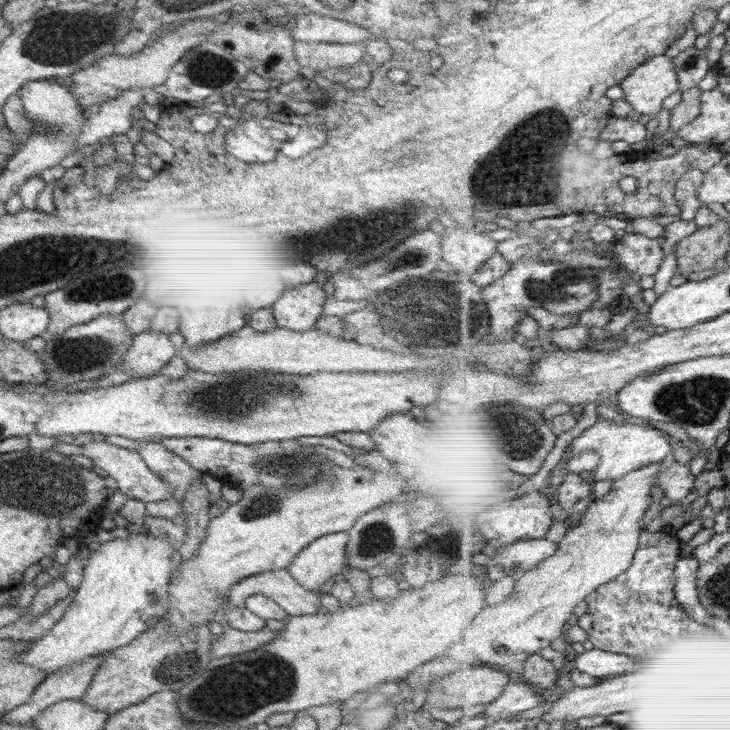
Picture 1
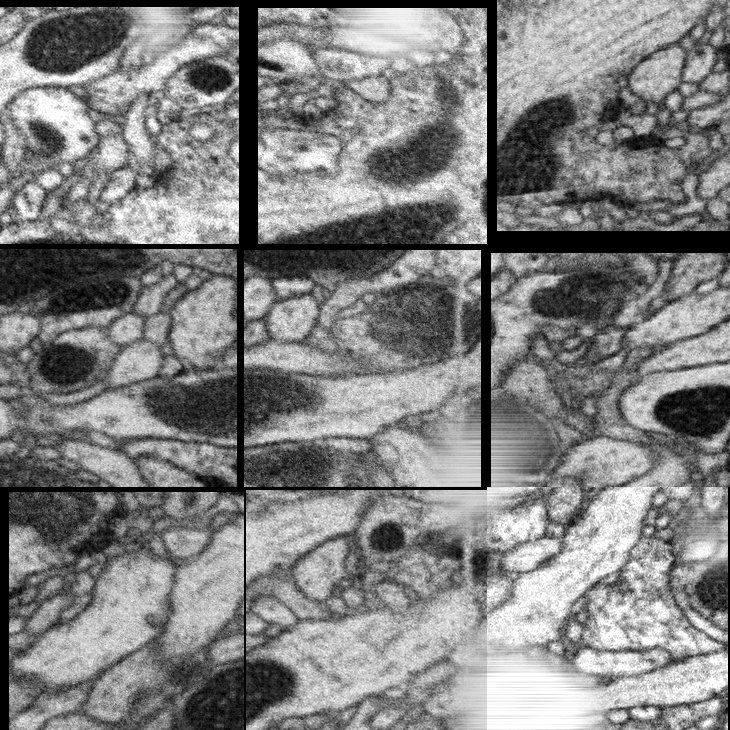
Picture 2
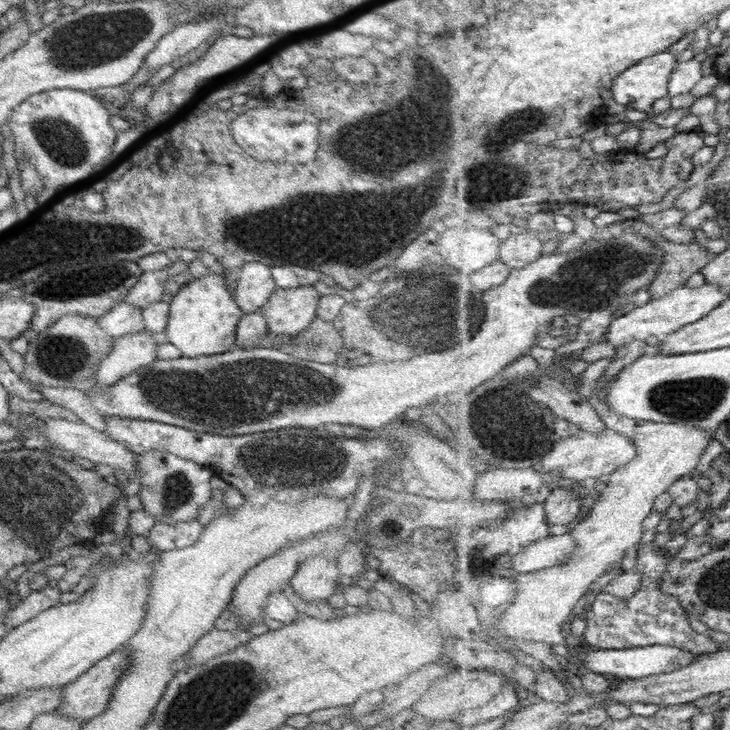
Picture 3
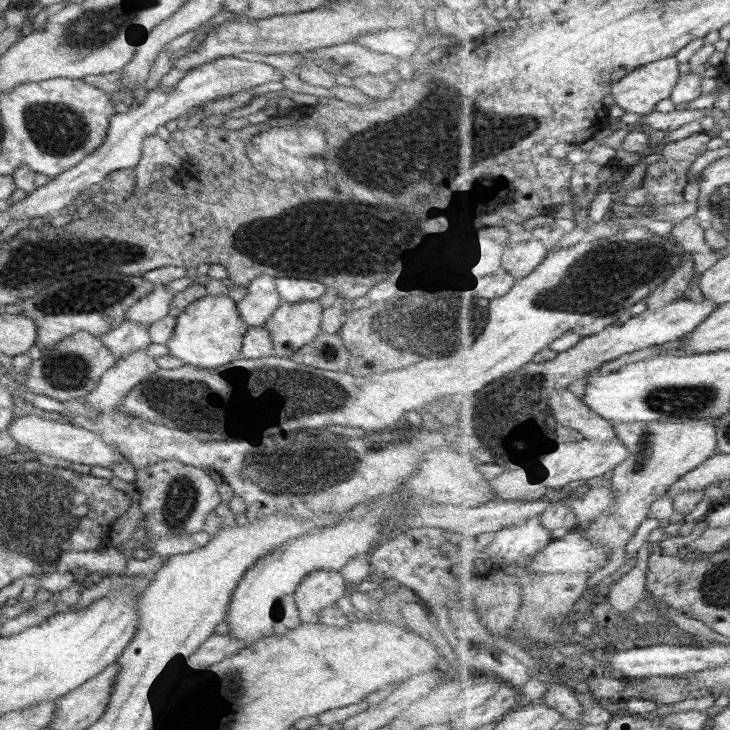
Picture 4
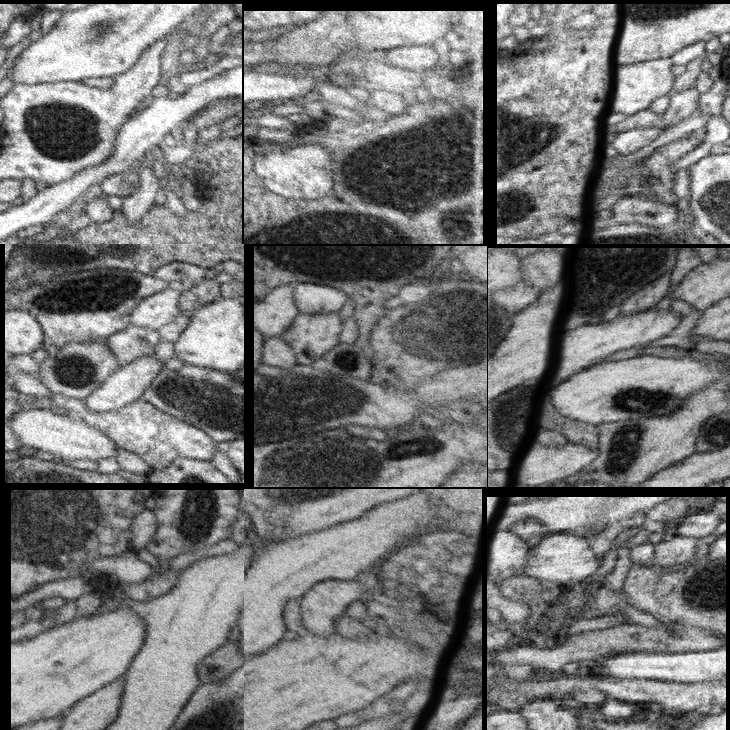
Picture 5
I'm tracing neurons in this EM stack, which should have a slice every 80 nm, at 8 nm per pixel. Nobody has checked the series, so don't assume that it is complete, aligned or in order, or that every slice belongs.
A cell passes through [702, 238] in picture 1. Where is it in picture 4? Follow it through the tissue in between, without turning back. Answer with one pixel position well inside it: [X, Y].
[676, 286]

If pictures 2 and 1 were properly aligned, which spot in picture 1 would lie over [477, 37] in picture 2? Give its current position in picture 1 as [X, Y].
[463, 29]

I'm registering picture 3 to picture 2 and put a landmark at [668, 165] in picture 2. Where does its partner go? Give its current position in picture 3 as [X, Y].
[656, 174]

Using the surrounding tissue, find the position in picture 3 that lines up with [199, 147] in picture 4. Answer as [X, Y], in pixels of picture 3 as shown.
[188, 131]

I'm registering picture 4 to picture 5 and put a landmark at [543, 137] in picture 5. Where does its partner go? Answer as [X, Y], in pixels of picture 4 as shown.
[515, 129]

